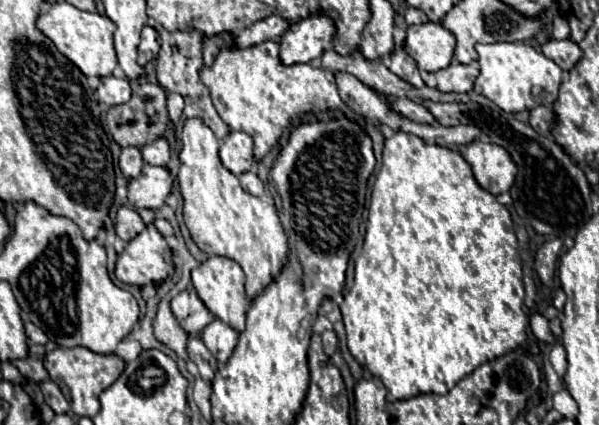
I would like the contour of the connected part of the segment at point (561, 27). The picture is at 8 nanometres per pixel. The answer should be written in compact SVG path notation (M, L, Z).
M555 17L555 21L553 21L553 37L555 39L569 39L569 35L571 35L569 23L563 17Z

